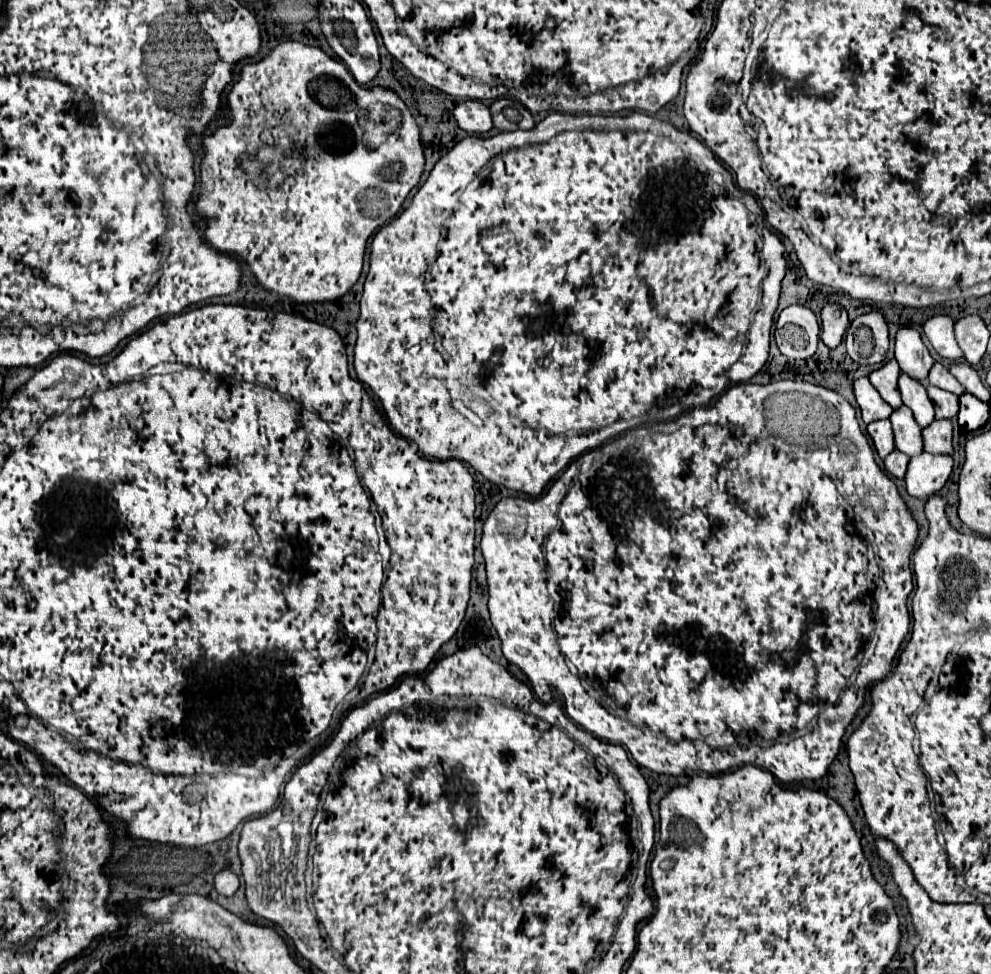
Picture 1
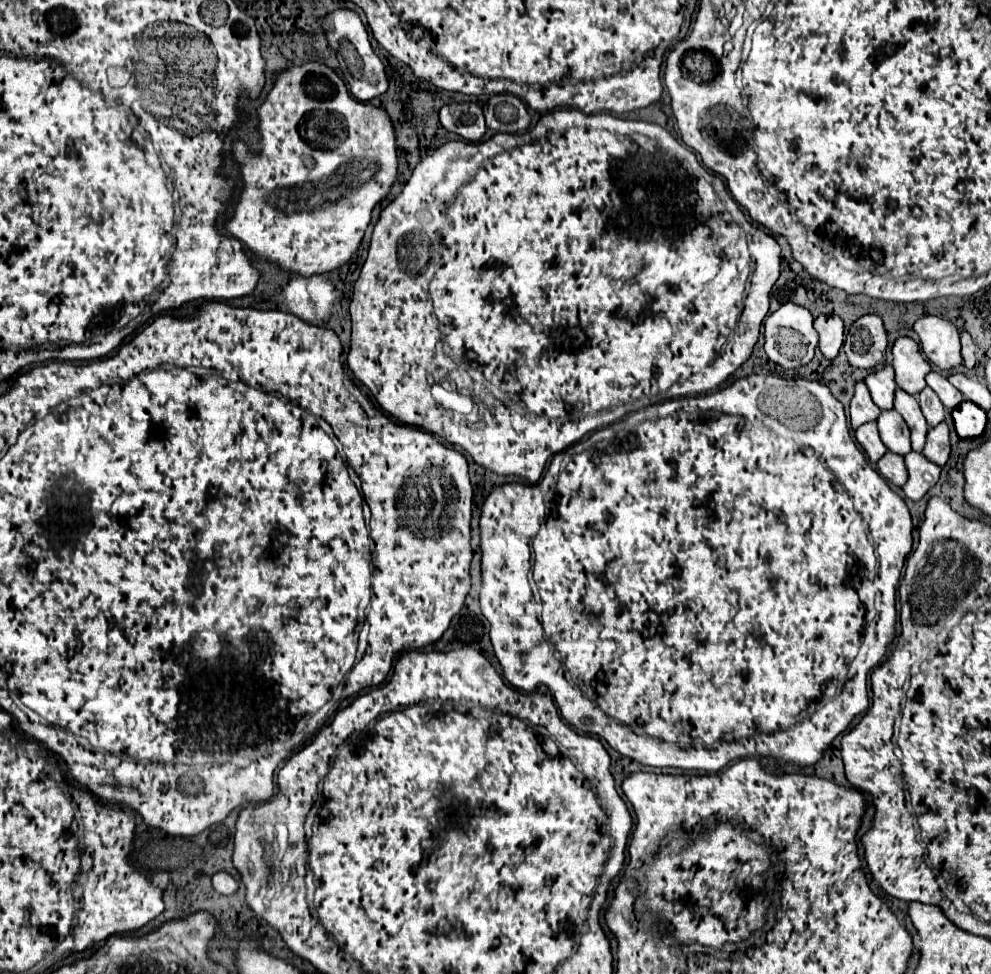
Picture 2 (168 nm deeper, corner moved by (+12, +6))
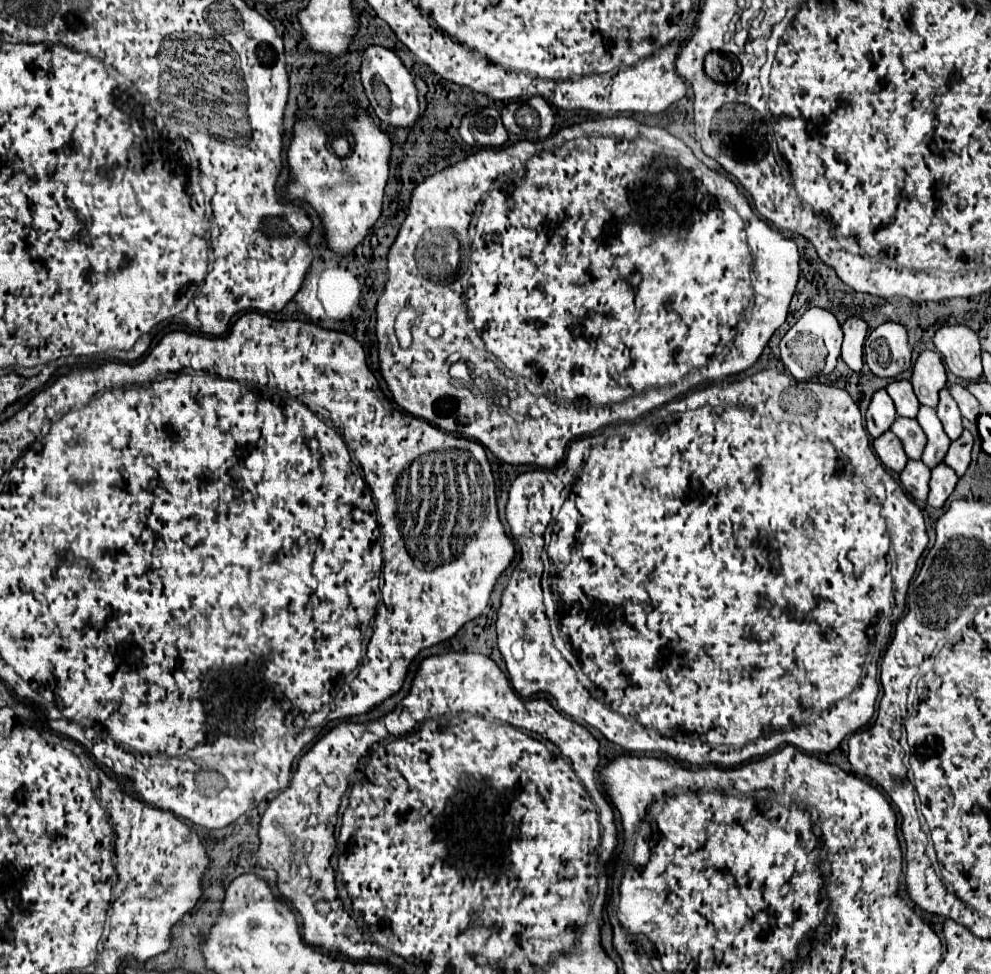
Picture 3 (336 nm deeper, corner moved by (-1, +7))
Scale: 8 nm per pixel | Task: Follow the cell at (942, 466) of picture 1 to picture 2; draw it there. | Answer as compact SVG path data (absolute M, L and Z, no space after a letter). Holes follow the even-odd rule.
M908 452L904 460L908 468L908 480L902 490L910 500L920 500L938 482L942 468L938 464L932 464L920 452Z

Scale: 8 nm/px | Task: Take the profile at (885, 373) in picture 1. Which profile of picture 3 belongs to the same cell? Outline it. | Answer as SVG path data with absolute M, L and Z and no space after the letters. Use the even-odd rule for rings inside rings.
M901 379L901 381L893 381L887 385L887 393L891 395L891 399L895 401L895 407L897 407L897 415L901 417L911 417L915 419L917 417L917 411L919 411L919 401L913 393L913 387L909 381Z

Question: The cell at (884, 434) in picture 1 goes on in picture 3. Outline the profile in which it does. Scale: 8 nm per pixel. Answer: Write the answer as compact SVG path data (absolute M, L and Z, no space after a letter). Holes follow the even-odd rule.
M883 433L881 437L873 439L873 447L879 455L879 459L883 461L883 465L895 473L901 473L903 467L905 467L905 451L903 451L903 445L901 441L891 433Z

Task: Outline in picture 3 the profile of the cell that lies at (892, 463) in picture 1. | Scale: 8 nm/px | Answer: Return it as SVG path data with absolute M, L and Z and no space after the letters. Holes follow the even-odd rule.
M907 461L905 469L901 473L901 485L907 489L907 493L913 499L927 501L929 475L931 475L931 471L921 461Z

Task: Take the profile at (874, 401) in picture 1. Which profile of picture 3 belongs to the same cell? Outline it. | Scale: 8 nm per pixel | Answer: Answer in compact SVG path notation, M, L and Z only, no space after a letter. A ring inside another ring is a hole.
M879 389L873 395L865 419L867 419L867 431L873 439L891 429L893 421L897 419L897 411L895 411L893 399L887 395L885 389Z

